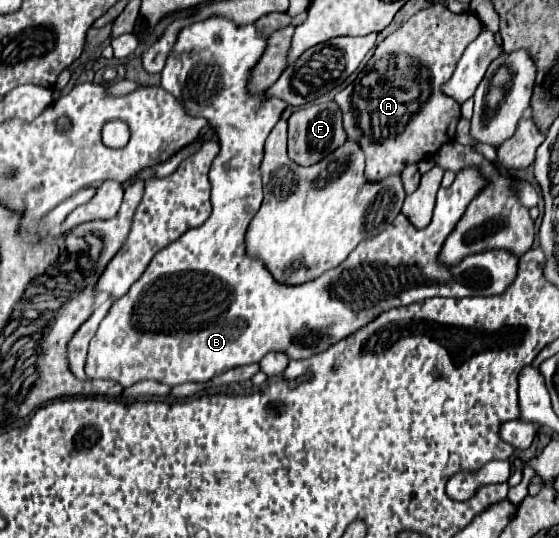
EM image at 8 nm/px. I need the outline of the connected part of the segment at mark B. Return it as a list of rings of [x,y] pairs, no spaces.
[[[208,18],[180,32],[160,74],[160,86],[172,96],[180,96],[180,102],[190,116],[208,118],[218,132],[220,156],[216,156],[210,170],[212,214],[202,226],[190,228],[176,242],[160,250],[144,274],[132,284],[128,294],[112,304],[90,342],[86,360],[86,374],[90,380],[110,378],[122,388],[128,388],[140,380],[156,380],[166,386],[208,382],[234,366],[260,362],[268,352],[284,352],[296,360],[320,354],[338,340],[350,336],[354,330],[372,322],[378,314],[396,306],[408,306],[432,296],[500,296],[514,282],[518,256],[506,250],[474,254],[452,268],[442,266],[436,258],[446,236],[464,214],[468,202],[484,186],[482,176],[474,168],[458,172],[450,188],[438,190],[434,216],[426,228],[418,230],[404,214],[398,214],[384,232],[362,242],[362,246],[358,246],[350,258],[346,258],[346,262],[312,282],[300,286],[282,286],[274,282],[262,262],[248,258],[244,250],[244,232],[262,204],[262,180],[258,166],[262,160],[264,140],[286,108],[286,102],[278,98],[264,100],[262,96],[246,94],[250,70],[262,56],[264,46],[266,38],[256,34],[254,24],[236,26],[226,18]]]

